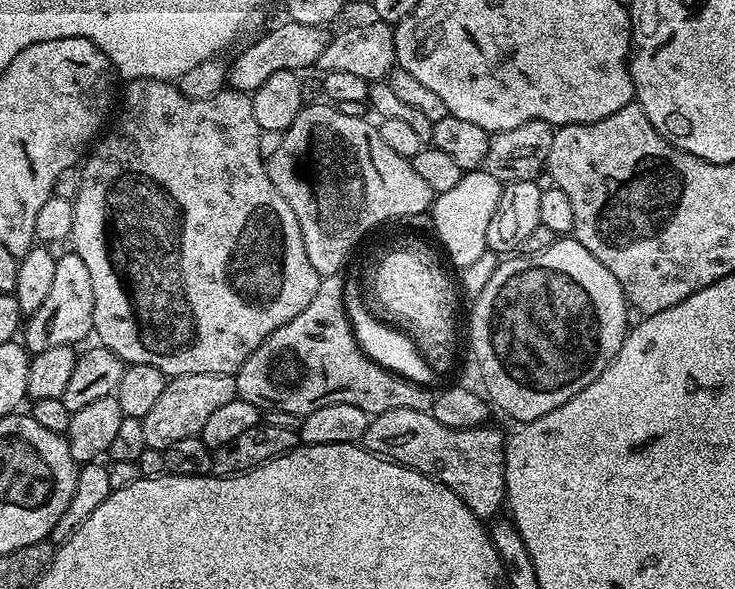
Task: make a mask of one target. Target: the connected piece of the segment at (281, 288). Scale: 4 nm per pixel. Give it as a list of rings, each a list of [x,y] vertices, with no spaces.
[[[133,80],[127,87],[128,89],[124,92],[124,105],[120,108],[120,117],[117,118],[116,125],[112,129],[109,127],[95,141],[94,147],[87,153],[86,159],[83,161],[80,174],[80,189],[75,200],[72,201],[74,222],[72,223],[70,244],[78,254],[78,258],[82,258],[82,262],[86,262],[86,266],[90,269],[90,282],[94,285],[92,330],[95,339],[100,339],[97,340],[99,347],[109,348],[114,354],[118,354],[118,358],[124,361],[125,365],[145,364],[146,366],[158,366],[158,370],[162,370],[164,375],[169,378],[185,376],[186,374],[233,375],[240,369],[242,362],[246,362],[246,358],[250,358],[250,354],[254,354],[254,350],[258,350],[258,346],[262,346],[262,342],[266,342],[266,338],[270,334],[274,334],[274,330],[278,330],[278,326],[286,326],[286,322],[290,322],[298,314],[302,314],[302,310],[306,310],[306,306],[310,306],[310,298],[314,298],[314,294],[318,294],[318,286],[322,277],[320,273],[314,270],[314,266],[310,266],[310,258],[306,258],[306,246],[302,242],[302,230],[298,226],[298,218],[294,218],[294,210],[290,210],[286,198],[282,198],[282,194],[278,194],[274,182],[270,182],[268,177],[265,157],[261,156],[258,150],[258,138],[260,137],[261,130],[258,122],[254,122],[254,106],[252,105],[251,95],[243,92],[221,90],[221,92],[214,94],[210,98],[192,100],[184,95],[175,83],[168,80]]]

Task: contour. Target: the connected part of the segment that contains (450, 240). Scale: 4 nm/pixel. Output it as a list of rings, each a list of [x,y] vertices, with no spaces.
[[[477,170],[463,173],[460,180],[450,186],[450,190],[439,193],[433,199],[430,209],[432,224],[436,227],[436,236],[449,262],[456,270],[470,266],[488,250],[486,229],[490,226],[490,218],[494,218],[494,210],[498,210],[498,198],[502,198],[503,189],[504,184],[494,178],[494,174]]]

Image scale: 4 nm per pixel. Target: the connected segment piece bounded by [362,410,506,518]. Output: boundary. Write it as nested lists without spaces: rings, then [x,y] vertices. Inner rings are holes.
[[[386,410],[382,414],[371,417],[366,426],[362,444],[374,455],[384,460],[393,460],[407,468],[418,470],[422,474],[431,476],[442,486],[446,486],[468,509],[478,518],[484,516],[495,517],[499,508],[503,509],[506,504],[504,490],[504,446],[506,443],[505,433],[500,433],[493,426],[481,426],[478,428],[447,428],[442,426],[432,417],[431,412],[419,412],[418,410]]]

